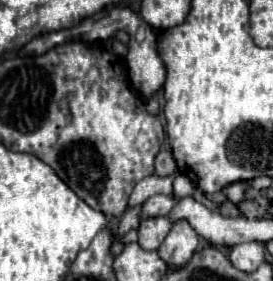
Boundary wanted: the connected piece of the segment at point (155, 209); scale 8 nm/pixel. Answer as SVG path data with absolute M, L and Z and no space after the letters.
M155 194L143 204L143 218L151 216L169 216L171 208L175 206L177 198L175 196L165 196L165 194Z

